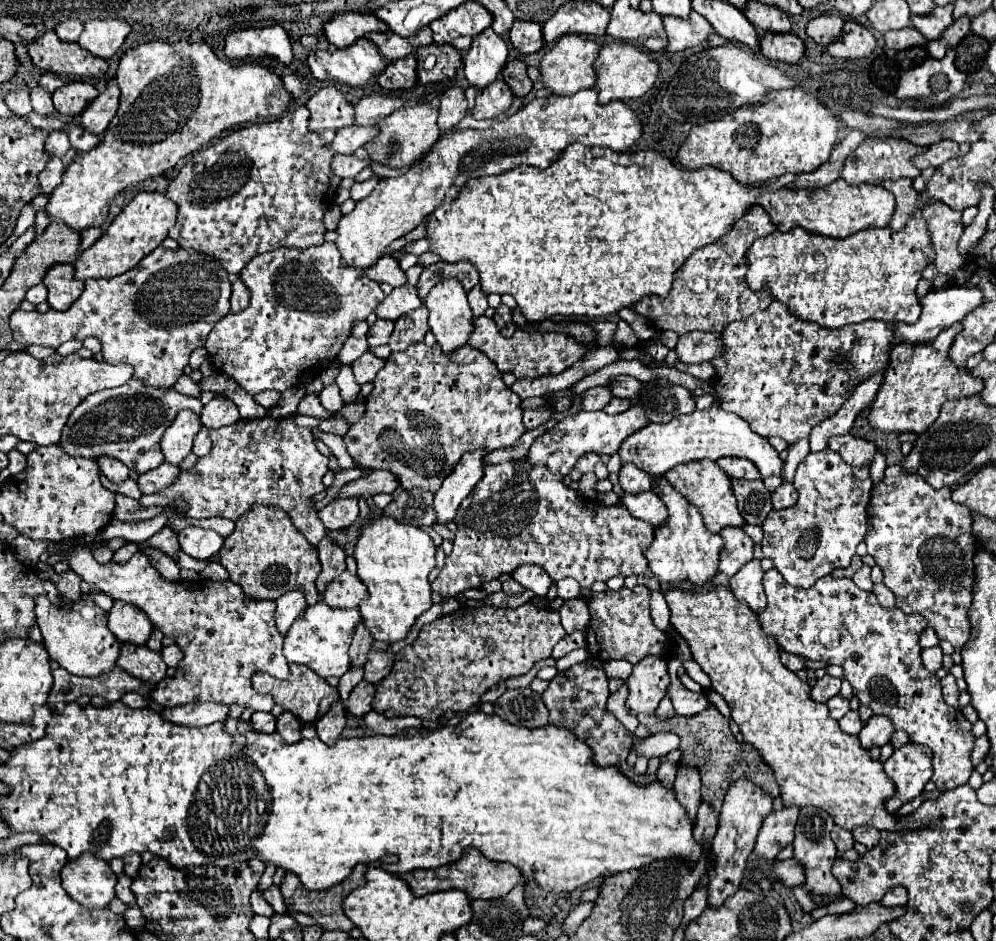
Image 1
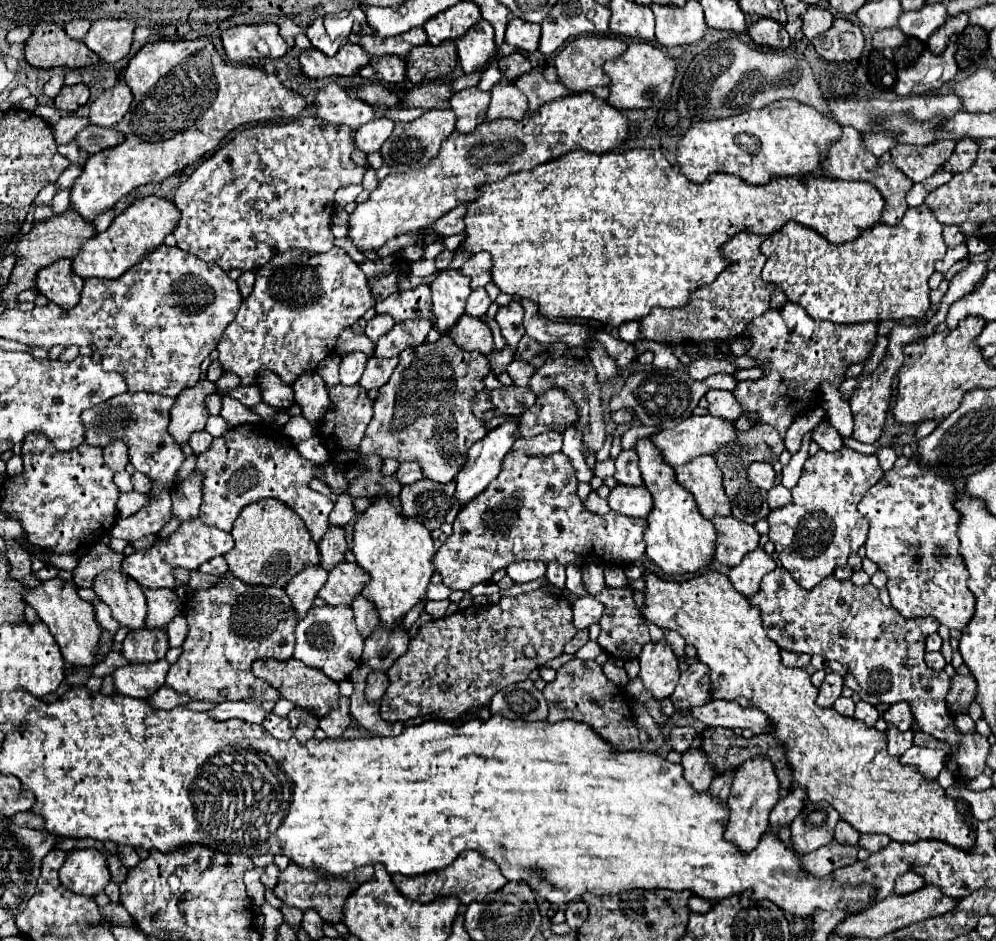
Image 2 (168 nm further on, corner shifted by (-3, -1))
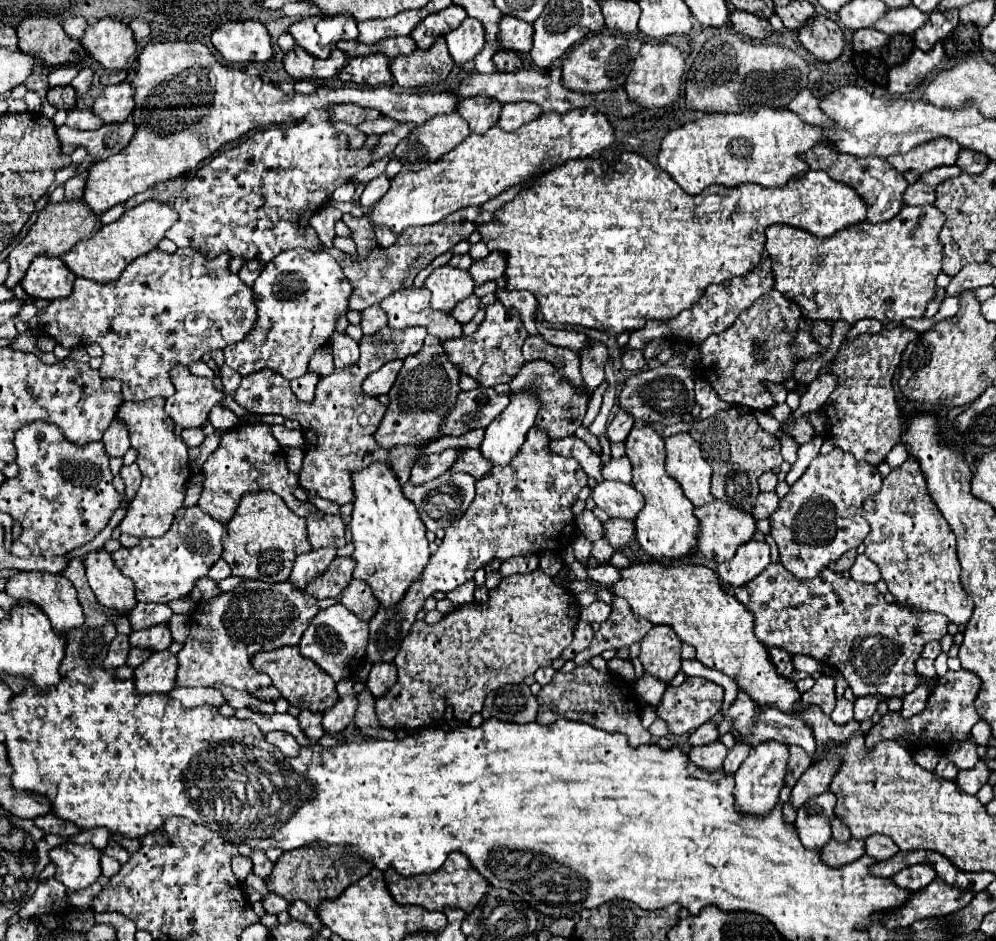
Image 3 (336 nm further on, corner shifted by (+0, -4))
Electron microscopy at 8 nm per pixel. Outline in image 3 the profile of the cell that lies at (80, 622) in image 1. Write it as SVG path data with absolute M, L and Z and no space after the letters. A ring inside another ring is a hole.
M23 571L23 573L17 573L15 577L9 577L5 591L7 591L7 595L15 597L17 601L29 601L29 603L37 605L49 617L53 629L63 637L67 637L67 633L71 629L77 629L85 623L85 615L77 601L77 591L63 575L53 575L53 573L43 573L43 571L39 571L39 573Z

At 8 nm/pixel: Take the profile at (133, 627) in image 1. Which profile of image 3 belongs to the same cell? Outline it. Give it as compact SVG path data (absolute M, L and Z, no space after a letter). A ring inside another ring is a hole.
M103 549L91 551L83 557L89 585L97 601L111 611L133 611L137 605L135 587L113 563L111 555Z

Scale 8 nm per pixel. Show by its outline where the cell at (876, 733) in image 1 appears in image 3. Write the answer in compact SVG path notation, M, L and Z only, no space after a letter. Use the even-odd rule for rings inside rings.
M919 685L913 693L909 693L909 695L903 697L903 707L899 711L901 717L909 719L909 717L921 713L925 709L927 699L929 699L929 687L927 685Z

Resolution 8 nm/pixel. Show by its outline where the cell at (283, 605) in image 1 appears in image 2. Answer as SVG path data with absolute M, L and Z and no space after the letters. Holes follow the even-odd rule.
M308 564L302 572L298 572L286 586L286 594L290 596L296 612L298 612L298 618L302 620L306 616L306 612L312 608L316 596L318 596L318 590L324 586L328 578L328 572L318 564Z

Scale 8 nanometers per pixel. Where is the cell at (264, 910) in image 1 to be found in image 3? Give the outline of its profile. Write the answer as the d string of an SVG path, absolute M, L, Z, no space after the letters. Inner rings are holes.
M239 855L239 859L235 857L233 863L231 863L231 867L233 867L233 873L235 873L235 877L237 877L239 883L243 883L245 877L253 871L253 863L251 863L251 859L249 859L249 857L243 857L243 855Z

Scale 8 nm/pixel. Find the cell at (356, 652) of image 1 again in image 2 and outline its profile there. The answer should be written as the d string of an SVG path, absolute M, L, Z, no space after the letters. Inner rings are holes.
M362 594L354 598L354 602L352 602L352 610L354 610L356 626L358 626L358 630L362 632L362 636L366 638L366 636L372 632L372 628L376 628L378 622L380 622L380 618L378 618L378 610L376 610L374 604L368 602Z

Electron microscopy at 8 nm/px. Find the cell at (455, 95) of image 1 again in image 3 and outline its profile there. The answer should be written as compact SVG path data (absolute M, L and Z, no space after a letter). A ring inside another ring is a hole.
M469 97L463 99L457 105L457 113L469 123L471 133L485 133L489 127L493 127L497 123L501 111L501 103L495 99L481 99L481 97Z

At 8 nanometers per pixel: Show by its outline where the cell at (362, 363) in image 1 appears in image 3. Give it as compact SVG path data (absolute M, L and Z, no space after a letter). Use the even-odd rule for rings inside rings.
M393 361L393 363L385 363L381 369L377 369L373 375L369 375L365 379L365 383L361 385L361 389L365 391L365 395L381 395L387 393L401 369L403 361Z

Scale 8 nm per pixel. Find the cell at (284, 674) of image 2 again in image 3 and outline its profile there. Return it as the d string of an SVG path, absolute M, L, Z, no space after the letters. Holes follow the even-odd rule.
M281 647L275 651L267 653L257 653L251 659L251 665L255 671L267 673L273 681L273 685L281 691L281 697L289 701L289 705L295 705L299 709L309 709L309 711L329 711L337 703L337 691L335 691L335 681L321 671L311 659L301 657L299 647Z

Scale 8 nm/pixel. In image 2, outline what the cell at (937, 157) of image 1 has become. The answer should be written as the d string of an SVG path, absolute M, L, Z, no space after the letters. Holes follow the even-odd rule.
M966 138L966 140L960 140L956 144L956 152L950 156L948 164L944 164L944 170L948 172L966 172L972 168L974 160L978 156L978 142L972 140L972 138Z

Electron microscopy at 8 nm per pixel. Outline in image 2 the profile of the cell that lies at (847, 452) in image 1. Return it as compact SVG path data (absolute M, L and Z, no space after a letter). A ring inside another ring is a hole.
M830 424L816 426L812 430L812 442L816 442L822 450L828 450L828 452L836 452L836 450L840 450L844 446L842 436Z

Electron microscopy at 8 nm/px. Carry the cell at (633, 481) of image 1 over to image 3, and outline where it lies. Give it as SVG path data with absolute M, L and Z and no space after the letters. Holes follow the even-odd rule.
M627 457L621 459L611 459L605 467L603 467L603 477L609 481L621 481L621 483L631 483L631 463Z

